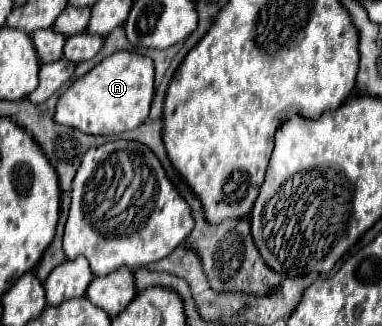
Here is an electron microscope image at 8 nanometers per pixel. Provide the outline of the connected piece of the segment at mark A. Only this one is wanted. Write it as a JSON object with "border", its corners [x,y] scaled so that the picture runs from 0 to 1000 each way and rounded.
{"border":[[[306,156],[249,199],[228,230],[181,261],[154,298],[144,371],[228,414],[301,414],[364,390],[390,359],[401,310],[406,199],[390,175],[348,156]]]}

